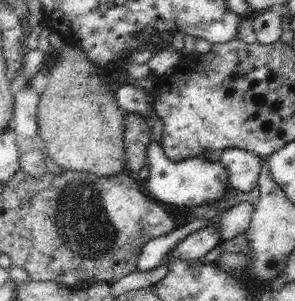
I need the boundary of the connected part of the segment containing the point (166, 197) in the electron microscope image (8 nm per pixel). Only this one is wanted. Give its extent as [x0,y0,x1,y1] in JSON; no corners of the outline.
[148,140,232,207]

